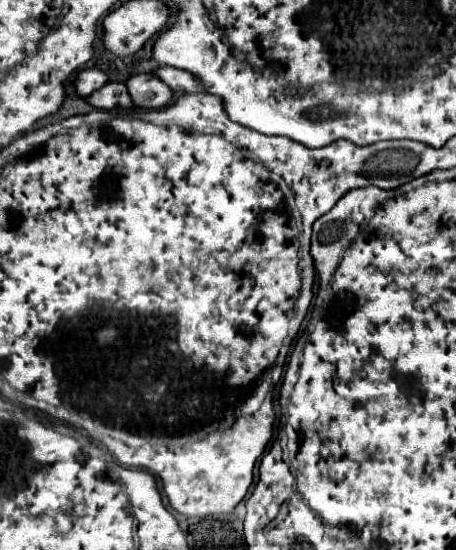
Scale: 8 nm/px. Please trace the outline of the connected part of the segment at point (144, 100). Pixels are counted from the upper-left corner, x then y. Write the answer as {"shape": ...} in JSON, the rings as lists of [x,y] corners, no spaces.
{"shape":[[[153,73],[133,75],[125,85],[131,99],[143,109],[161,109],[167,107],[173,99],[173,91],[169,89],[169,85],[161,83],[161,79],[157,79],[157,75]]]}

